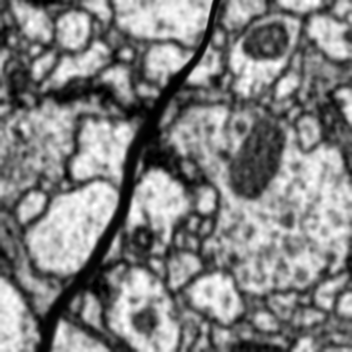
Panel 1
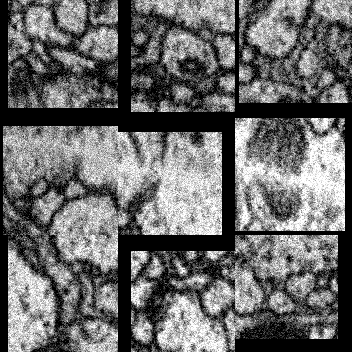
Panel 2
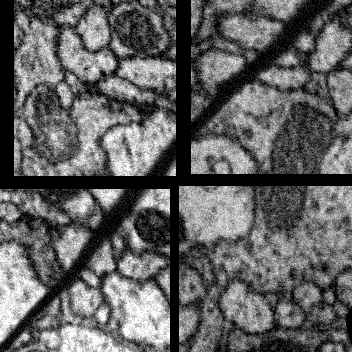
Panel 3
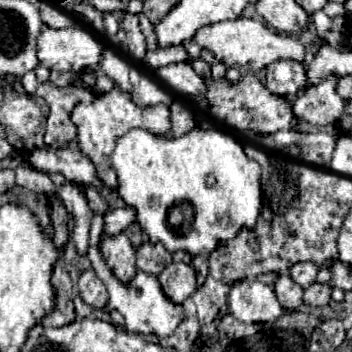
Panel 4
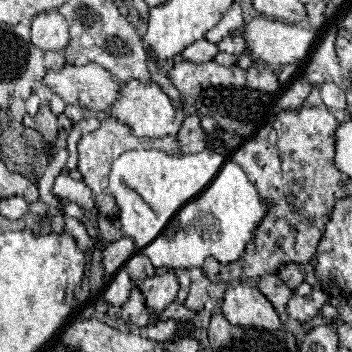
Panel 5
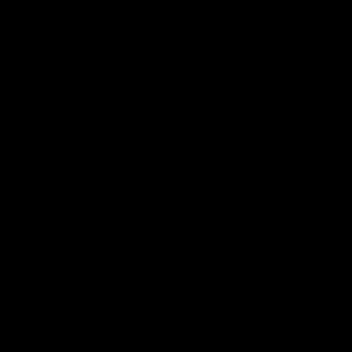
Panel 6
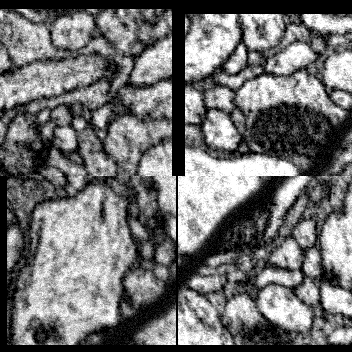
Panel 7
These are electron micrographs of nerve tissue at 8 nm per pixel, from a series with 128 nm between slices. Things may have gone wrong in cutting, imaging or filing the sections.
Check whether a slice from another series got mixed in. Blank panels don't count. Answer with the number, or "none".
none

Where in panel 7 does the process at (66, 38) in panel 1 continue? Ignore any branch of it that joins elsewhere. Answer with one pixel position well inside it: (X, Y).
(71, 32)

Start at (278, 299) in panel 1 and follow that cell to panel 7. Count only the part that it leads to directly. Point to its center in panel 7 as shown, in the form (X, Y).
(306, 233)

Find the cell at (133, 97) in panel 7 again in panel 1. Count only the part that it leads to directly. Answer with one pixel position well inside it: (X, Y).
(31, 16)

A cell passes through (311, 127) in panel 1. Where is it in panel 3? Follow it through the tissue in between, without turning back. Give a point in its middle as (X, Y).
(345, 87)

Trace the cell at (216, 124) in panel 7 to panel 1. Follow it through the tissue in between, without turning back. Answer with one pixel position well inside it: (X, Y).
(71, 66)

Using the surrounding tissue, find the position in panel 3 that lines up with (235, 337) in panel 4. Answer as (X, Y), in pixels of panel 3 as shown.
(242, 349)

